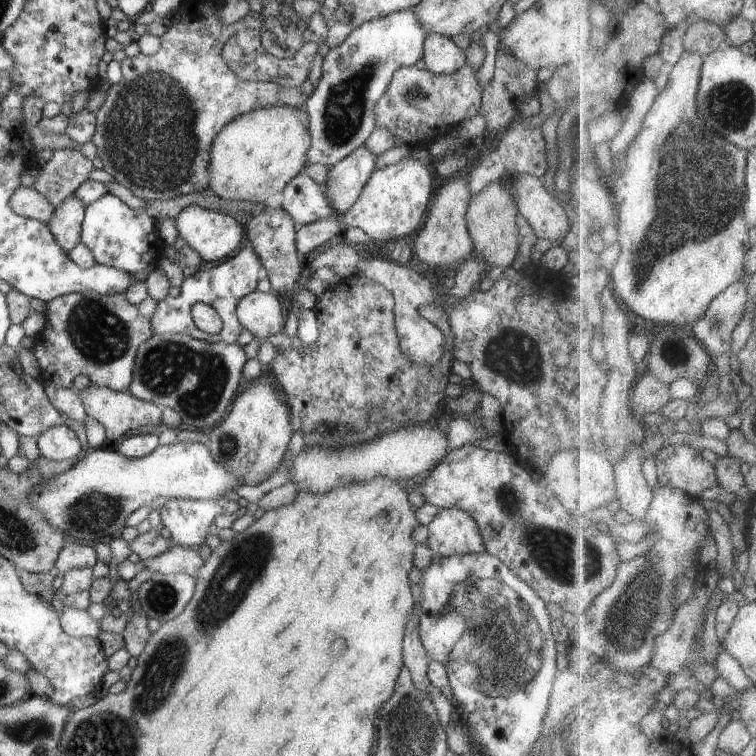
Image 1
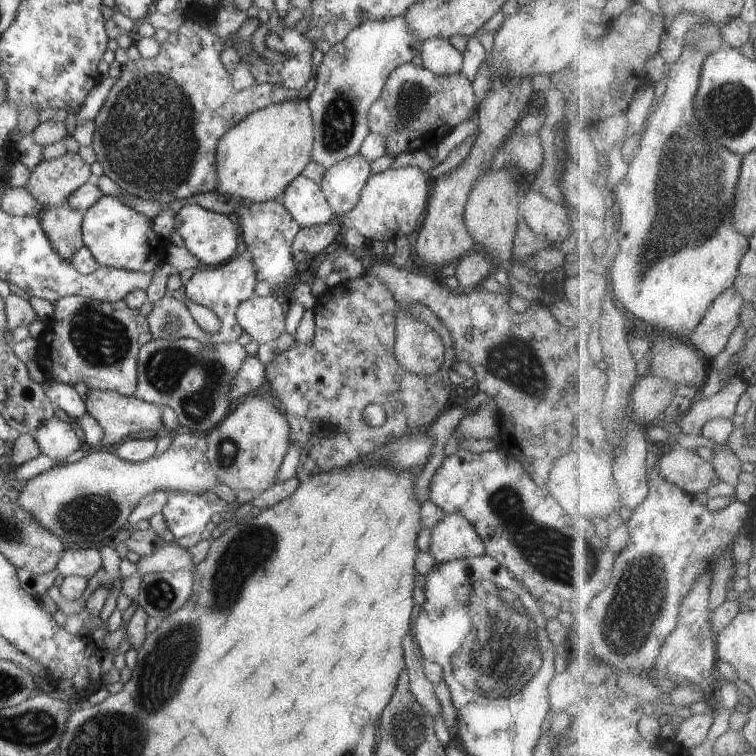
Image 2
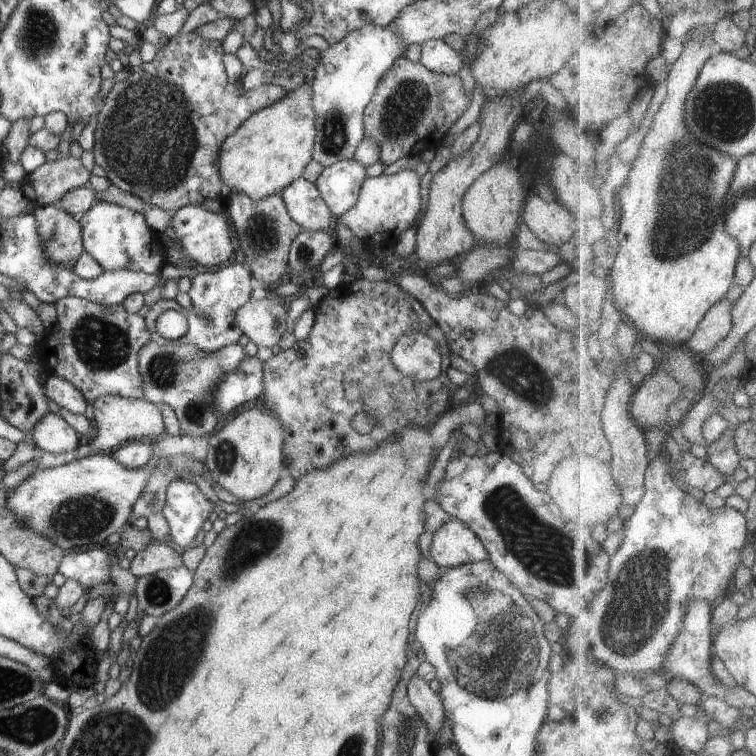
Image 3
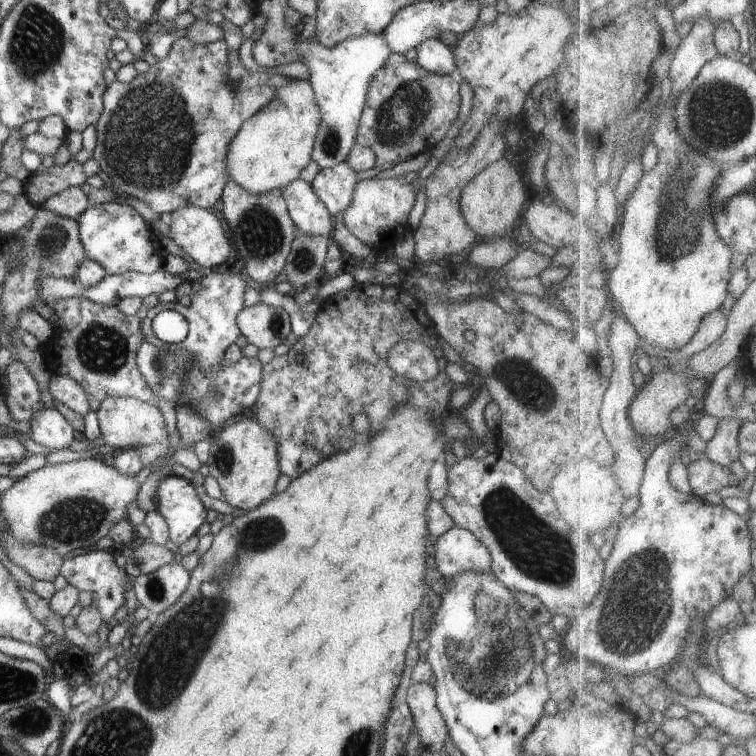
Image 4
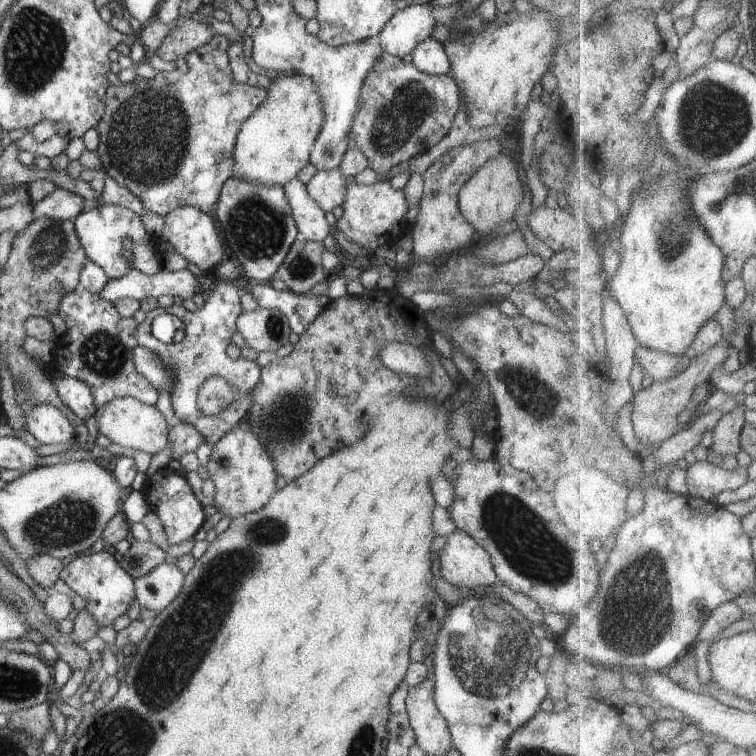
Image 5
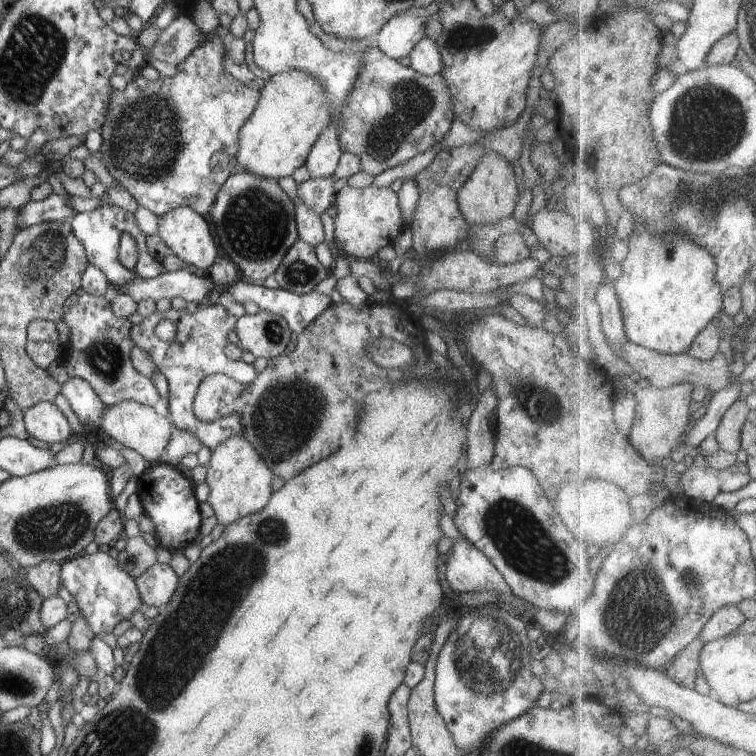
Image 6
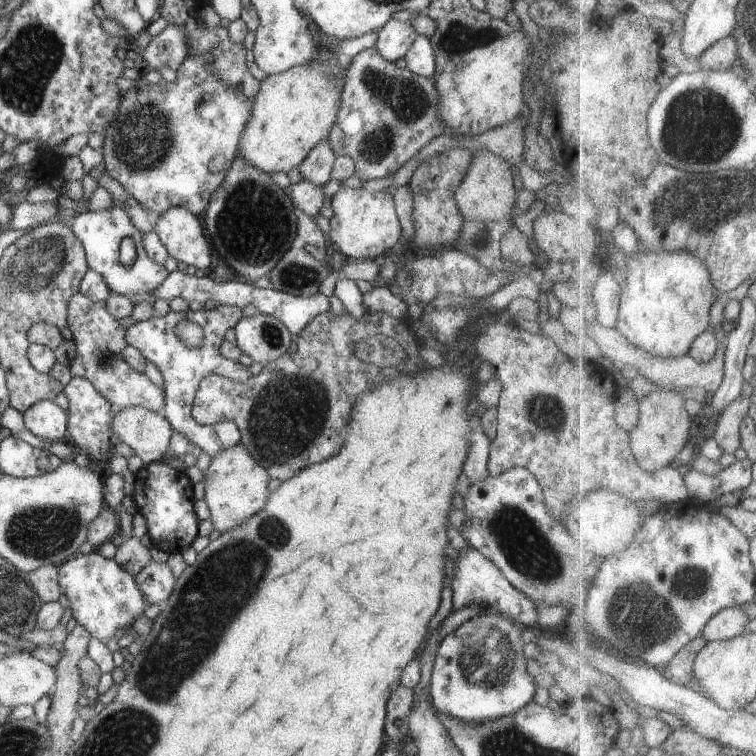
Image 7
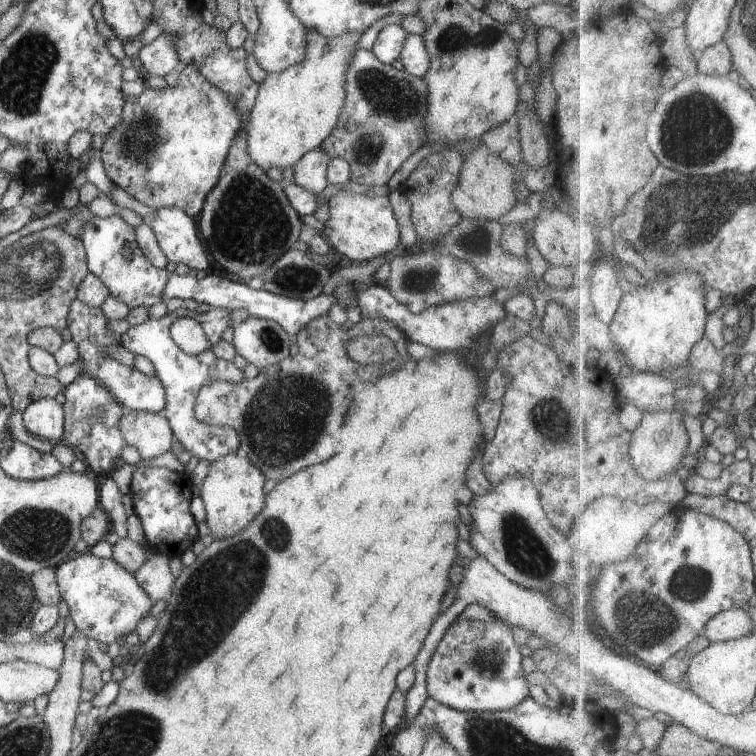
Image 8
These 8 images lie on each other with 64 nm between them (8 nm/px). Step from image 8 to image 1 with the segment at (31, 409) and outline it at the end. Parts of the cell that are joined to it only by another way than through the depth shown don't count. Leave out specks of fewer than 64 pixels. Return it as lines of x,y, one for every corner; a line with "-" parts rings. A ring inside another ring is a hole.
54,426
42,432
36,441
40,455
47,460
63,461
84,454
78,436
68,426

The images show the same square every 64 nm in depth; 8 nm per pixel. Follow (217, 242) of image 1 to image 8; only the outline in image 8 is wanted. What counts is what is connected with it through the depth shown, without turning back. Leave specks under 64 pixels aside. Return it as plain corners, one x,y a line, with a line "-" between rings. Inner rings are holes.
160,208
149,226
168,261
181,270
207,270
210,260
192,216
180,208

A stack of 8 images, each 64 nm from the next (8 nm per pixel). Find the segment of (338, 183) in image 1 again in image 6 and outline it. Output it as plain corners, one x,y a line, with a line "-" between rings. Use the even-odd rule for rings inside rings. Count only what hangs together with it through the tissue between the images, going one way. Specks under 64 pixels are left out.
332,176
328,178
313,178
300,184
300,200
304,200
306,206
314,208
316,214
324,214
328,208
336,204
338,191
335,190
336,180

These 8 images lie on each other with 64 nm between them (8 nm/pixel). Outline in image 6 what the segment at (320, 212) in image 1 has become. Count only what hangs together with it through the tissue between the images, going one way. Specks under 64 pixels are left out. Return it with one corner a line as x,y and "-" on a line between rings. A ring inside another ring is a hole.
292,177
280,178
276,182
288,194
292,204
294,204
297,240
314,247
324,243
326,236
320,214
316,214
314,208
306,206
304,200
300,200
300,184

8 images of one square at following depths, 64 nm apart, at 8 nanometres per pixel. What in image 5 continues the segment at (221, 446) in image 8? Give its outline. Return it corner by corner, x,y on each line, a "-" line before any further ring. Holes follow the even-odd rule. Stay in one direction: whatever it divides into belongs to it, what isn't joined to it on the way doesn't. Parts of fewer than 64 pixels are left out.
207,275
206,288
203,296
199,300
199,309
196,312
190,312
183,306
173,304
169,309
162,310
159,306
146,313
146,320
142,324
138,324
136,328
136,338
138,338
138,346
146,346
150,348
154,354
158,354
162,358
162,362
170,368
170,374
174,374
174,386
170,390
172,408
176,416
180,418
180,423
192,424
202,436
205,442
214,446
226,432
234,430
236,426
240,426
245,422
246,414
250,408
253,408
252,392
256,390
262,368
255,360
247,360
240,356
234,360
228,357
226,348
232,342
232,336
236,329
238,316
245,312
241,306
241,296
243,295
243,279
237,282
218,280
213,276
-
160,314
174,314
178,316
184,326
186,332
184,339
178,344
162,343
151,334
151,325
156,316
-
212,376
220,376
224,380
230,382
230,386
234,388
234,400
220,410
220,414
216,416
206,416
198,410
198,392
202,390
204,382

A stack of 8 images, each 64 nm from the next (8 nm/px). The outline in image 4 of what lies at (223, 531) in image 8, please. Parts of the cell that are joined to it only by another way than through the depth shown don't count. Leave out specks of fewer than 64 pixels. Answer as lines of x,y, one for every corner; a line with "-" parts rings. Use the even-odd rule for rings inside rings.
251,411
230,422
210,440
208,474
218,481
224,502
241,514
259,508
275,496
276,483
281,476
280,454
276,448
278,442
276,436
252,416

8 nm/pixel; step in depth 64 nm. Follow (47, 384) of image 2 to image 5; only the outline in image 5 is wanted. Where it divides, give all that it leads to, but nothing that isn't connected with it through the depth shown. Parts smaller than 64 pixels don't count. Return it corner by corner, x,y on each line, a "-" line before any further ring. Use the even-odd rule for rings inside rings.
63,375
60,378
53,378
52,384
54,384
60,400
80,420
84,421
91,416
97,416
98,411
96,410
96,404
94,404
94,396
92,396
90,388
84,382

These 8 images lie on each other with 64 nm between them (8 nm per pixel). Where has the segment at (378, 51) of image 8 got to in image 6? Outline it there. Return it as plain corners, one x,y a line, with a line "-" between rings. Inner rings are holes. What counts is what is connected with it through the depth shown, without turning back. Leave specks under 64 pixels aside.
416,9
396,14
376,36
375,46
389,58
400,60
410,55
414,46
426,37
429,16
418,16

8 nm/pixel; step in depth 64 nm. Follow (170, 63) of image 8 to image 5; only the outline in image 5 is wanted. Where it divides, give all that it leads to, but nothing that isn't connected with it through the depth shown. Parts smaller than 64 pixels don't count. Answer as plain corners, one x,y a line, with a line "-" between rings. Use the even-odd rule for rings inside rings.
179,16
170,34
162,40
156,55
164,61
176,62
190,50
196,50
210,42
217,30
204,23
194,22
189,16

